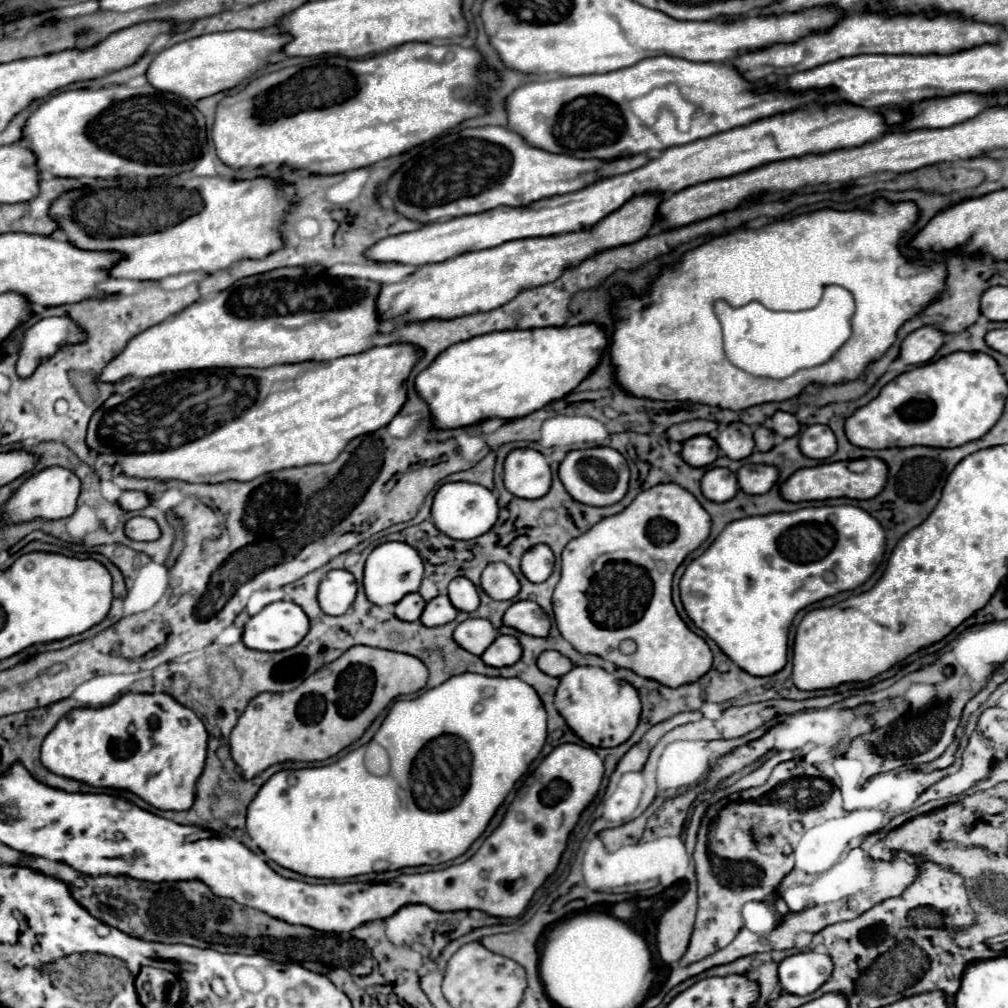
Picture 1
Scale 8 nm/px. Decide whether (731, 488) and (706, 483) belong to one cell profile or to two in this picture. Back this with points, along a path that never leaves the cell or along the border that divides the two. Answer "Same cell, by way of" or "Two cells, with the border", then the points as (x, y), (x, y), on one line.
Same cell, by way of (718, 483)

